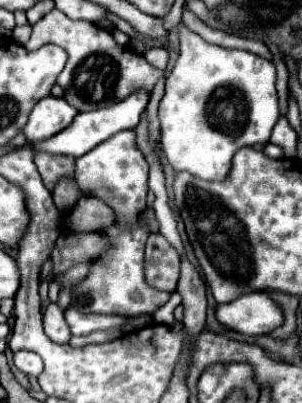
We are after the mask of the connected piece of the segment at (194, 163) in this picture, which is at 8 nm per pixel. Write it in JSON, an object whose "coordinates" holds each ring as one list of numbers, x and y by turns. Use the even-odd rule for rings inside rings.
{"coordinates":[[185,25,179,29,181,55,165,81,165,95,159,103,161,121,161,145,175,171,189,171,201,179,221,181,231,169,231,157,237,149,247,145,267,145,269,135,279,119,277,103,277,73,275,65,255,53,241,49,227,49,203,41,197,33,187,31],[217,89,233,89,239,97,239,117,243,131,237,135,223,133,209,125,207,105]]}

